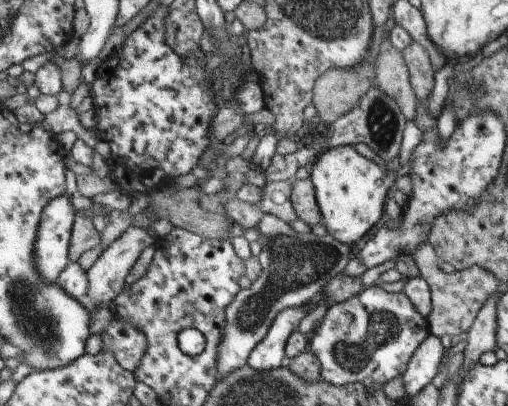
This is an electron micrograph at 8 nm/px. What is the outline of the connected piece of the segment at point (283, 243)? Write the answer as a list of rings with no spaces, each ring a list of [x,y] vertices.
[[[270,214],[264,215],[258,225],[262,235],[259,240],[263,248],[259,255],[262,275],[249,288],[241,289],[226,311],[224,337],[218,347],[221,378],[249,363],[252,351],[266,337],[280,311],[302,307],[318,297],[328,281],[342,274],[350,263],[351,245],[338,241],[329,233],[324,236],[296,233],[287,221]]]

